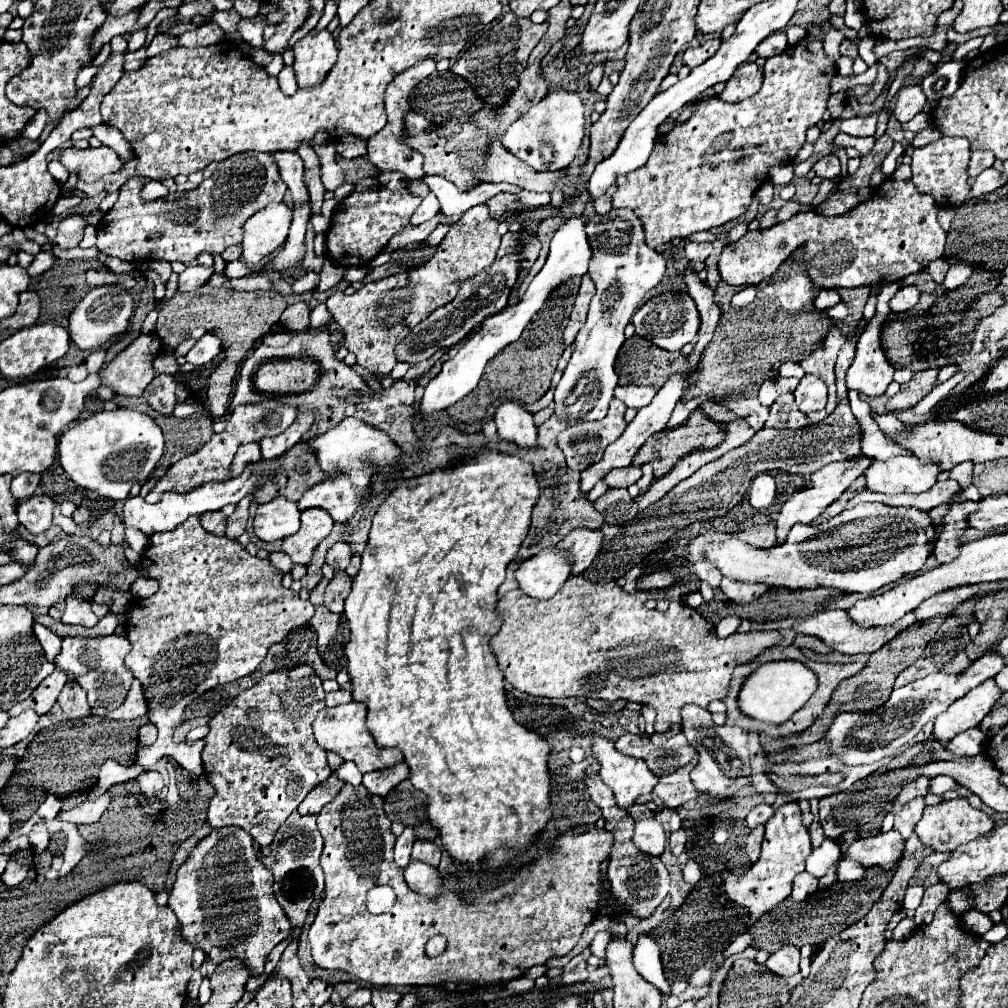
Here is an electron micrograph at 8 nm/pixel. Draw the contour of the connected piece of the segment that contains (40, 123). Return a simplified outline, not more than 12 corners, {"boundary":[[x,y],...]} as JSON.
{"boundary":[[39,108],[23,136],[37,140],[47,124],[47,110]]}

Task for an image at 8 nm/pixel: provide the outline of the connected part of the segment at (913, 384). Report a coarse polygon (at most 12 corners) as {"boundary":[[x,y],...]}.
{"boundary":[[937,368],[915,372],[887,402],[909,410],[937,386]]}

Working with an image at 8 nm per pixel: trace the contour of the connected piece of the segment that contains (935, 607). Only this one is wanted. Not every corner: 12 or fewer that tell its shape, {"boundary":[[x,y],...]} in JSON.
{"boundary":[[987,584],[945,590],[913,610],[917,622],[951,610],[991,590]]}

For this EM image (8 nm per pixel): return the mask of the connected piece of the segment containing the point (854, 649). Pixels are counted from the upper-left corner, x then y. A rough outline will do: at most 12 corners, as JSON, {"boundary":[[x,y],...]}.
{"boundary":[[823,610],[795,630],[819,636],[841,654],[877,652],[905,630],[895,626],[857,626],[847,610]]}

